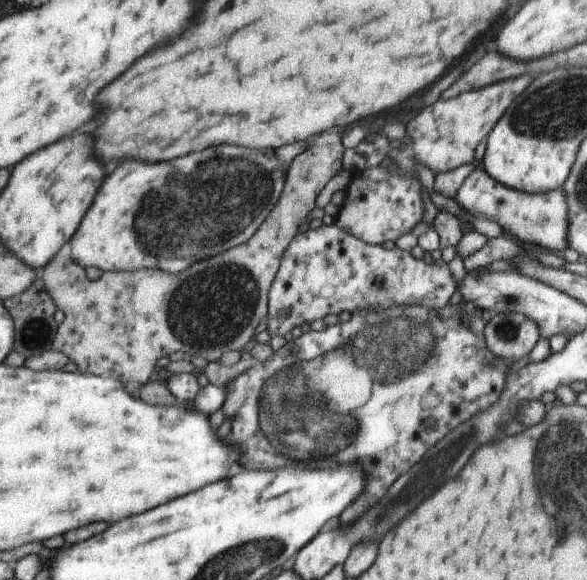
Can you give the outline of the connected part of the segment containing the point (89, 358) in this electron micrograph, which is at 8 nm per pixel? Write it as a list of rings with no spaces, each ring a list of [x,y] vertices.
[[[320,133],[312,137],[308,149],[292,161],[287,170],[286,181],[278,201],[256,229],[254,235],[240,245],[214,255],[212,259],[200,261],[190,271],[182,275],[172,275],[164,271],[134,271],[134,273],[103,272],[98,281],[88,281],[86,270],[70,257],[70,245],[66,243],[58,253],[43,267],[42,277],[48,297],[63,311],[65,318],[59,324],[53,340],[52,351],[64,351],[76,365],[80,373],[110,373],[120,379],[128,391],[136,391],[142,383],[150,379],[158,359],[175,351],[200,356],[208,361],[205,375],[216,387],[226,386],[236,375],[226,371],[218,364],[218,359],[228,351],[240,351],[246,357],[246,345],[255,334],[258,324],[267,317],[267,295],[279,269],[282,255],[288,244],[298,234],[300,224],[304,222],[314,207],[316,197],[332,177],[343,170],[342,137],[338,133]]]

